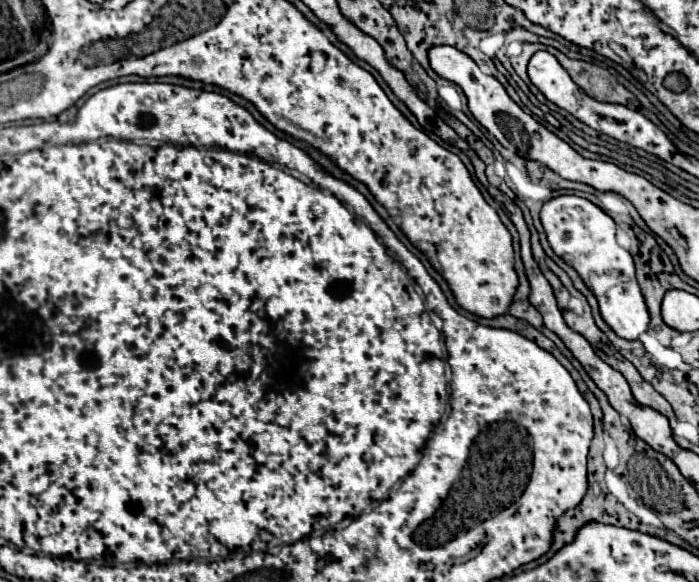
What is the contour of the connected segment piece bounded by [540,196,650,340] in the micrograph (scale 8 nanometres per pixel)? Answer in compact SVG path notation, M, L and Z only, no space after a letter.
M558 196L542 206L540 220L554 254L570 264L598 300L604 322L626 340L636 340L648 330L648 308L636 282L634 262L628 250L616 242L616 224L596 204L578 196Z

